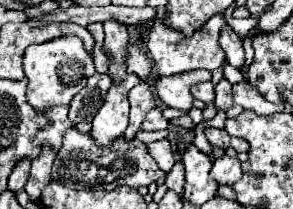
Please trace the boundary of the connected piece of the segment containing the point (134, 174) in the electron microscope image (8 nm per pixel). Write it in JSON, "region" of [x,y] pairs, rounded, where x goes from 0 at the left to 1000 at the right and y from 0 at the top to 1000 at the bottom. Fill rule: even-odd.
{"region":[[[253,608],[225,627],[218,684],[177,789],[177,866],[198,866],[218,895],[259,904],[259,914],[280,914],[280,904],[382,914],[416,885],[478,895],[478,885],[512,885],[546,847],[560,847],[560,818],[539,809],[532,770],[505,732],[498,684],[478,684],[471,665],[430,675],[423,656],[410,656],[382,684],[382,703],[341,703],[321,684],[307,646],[266,636]]]}

